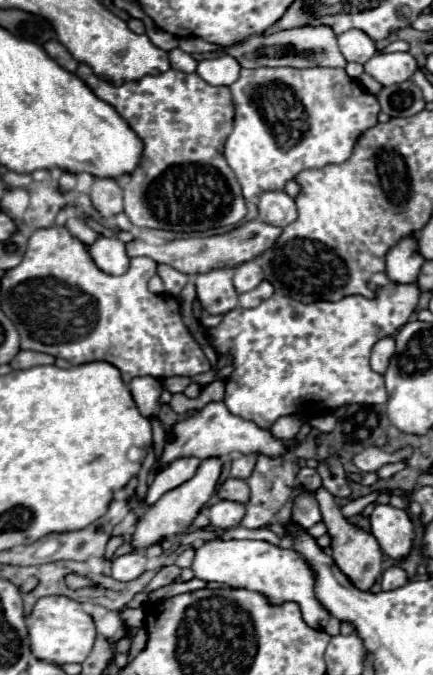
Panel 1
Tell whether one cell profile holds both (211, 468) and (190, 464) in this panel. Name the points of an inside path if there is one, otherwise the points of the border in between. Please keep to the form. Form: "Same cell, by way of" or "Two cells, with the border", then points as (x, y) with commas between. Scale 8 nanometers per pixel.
Two cells, with the border (164, 494), (190, 480), (195, 475), (195, 472), (197, 472), (197, 468), (199, 468), (202, 461)

